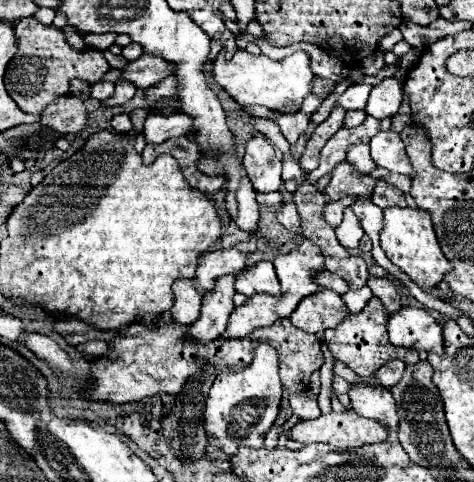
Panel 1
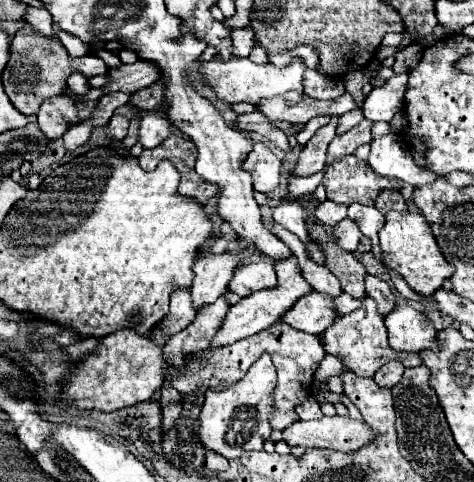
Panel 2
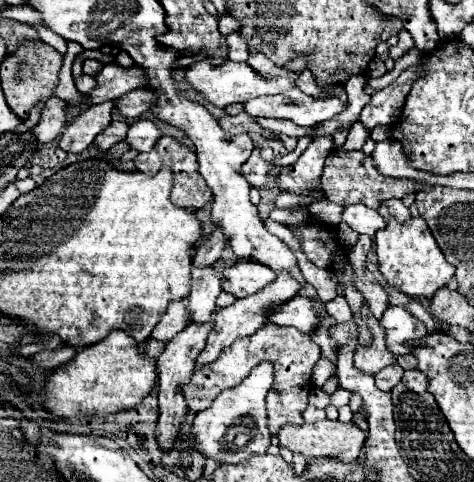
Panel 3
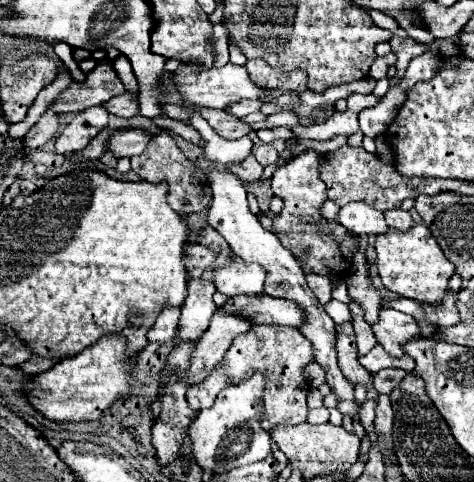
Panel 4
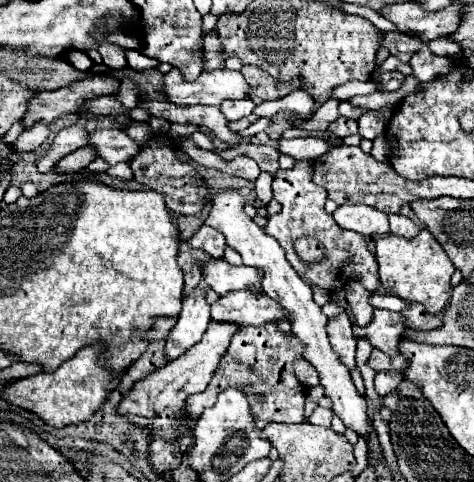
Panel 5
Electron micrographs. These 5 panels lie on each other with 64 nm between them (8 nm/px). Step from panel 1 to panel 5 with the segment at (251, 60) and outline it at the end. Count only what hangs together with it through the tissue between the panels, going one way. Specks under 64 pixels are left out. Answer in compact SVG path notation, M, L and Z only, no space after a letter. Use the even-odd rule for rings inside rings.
M172 68L168 74L164 74L160 90L164 92L168 102L178 106L220 106L226 98L246 98L248 84L240 72L228 70L202 72L194 82L186 82L180 70Z

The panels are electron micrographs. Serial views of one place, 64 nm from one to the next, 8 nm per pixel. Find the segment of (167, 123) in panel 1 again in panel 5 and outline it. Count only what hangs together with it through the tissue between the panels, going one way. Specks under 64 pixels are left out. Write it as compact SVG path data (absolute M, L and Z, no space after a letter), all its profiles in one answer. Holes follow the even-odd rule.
M116 128L90 132L88 146L92 146L96 150L96 156L100 156L108 166L130 162L130 158L138 154L138 146L128 138L128 134Z

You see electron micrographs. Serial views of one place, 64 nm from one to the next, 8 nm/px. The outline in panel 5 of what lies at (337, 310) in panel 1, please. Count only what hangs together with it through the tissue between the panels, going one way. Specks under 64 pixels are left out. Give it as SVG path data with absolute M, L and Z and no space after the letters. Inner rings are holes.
M244 290L228 292L212 304L212 320L216 320L216 322L234 322L238 326L248 326L248 324L260 326L264 322L276 322L278 318L286 318L286 312L284 312L284 308L280 308L278 302L268 298L266 294L256 296L256 294L244 292Z

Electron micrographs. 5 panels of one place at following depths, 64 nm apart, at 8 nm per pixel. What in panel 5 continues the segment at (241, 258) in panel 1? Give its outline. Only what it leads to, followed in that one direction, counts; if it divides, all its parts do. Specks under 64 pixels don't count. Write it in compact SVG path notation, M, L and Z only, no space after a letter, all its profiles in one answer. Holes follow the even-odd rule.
M196 288L188 298L182 302L182 312L178 314L178 322L170 330L164 346L164 356L168 360L176 360L182 356L192 344L202 340L210 324L210 304L206 302L206 292Z

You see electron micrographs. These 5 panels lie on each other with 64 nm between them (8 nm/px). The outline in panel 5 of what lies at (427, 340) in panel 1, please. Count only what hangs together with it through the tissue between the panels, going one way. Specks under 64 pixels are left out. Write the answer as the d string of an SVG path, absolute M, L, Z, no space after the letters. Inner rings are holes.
M374 310L372 320L368 326L364 328L354 328L354 338L368 338L368 342L390 354L396 356L398 354L398 342L402 340L402 332L406 330L406 326L402 324L398 312L390 312L390 310Z

